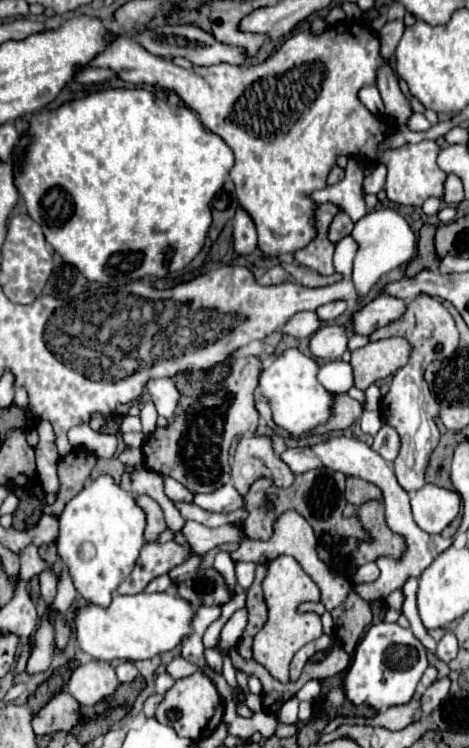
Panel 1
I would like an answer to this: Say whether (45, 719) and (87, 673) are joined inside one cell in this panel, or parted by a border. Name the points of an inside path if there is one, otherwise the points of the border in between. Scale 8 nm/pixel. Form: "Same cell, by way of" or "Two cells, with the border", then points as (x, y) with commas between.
Two cells, with the border (64, 689), (67, 690), (76, 699), (76, 702), (78, 702), (79, 705), (82, 706)

